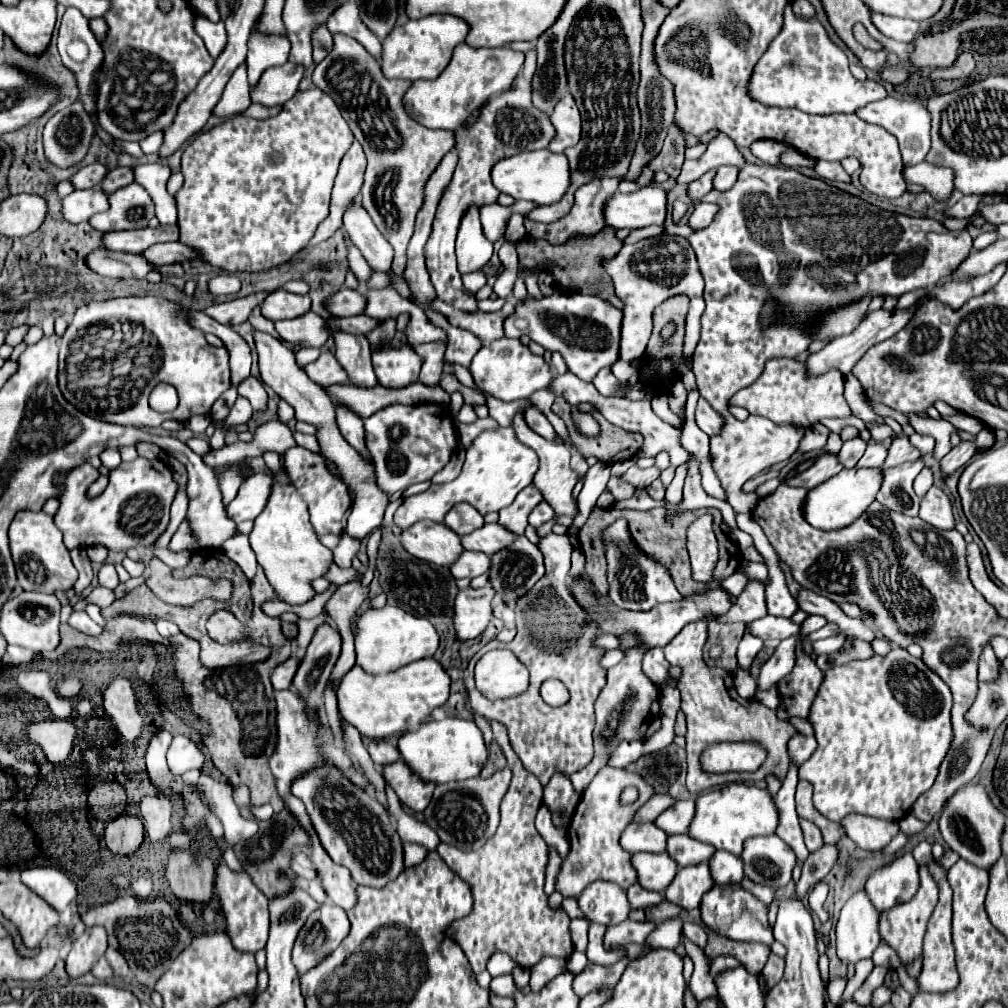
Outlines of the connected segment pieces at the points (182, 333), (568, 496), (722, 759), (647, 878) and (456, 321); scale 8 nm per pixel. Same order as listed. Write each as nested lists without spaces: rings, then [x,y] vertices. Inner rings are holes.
[[[157,296],[115,298],[77,308],[73,322],[67,326],[61,338],[59,388],[63,396],[87,416],[135,428],[157,428],[165,420],[187,422],[197,414],[207,416],[213,402],[231,388],[229,356],[225,348],[213,348],[205,340],[205,334],[199,328],[193,328],[191,320],[181,312],[185,312],[185,308],[179,302]],[[159,382],[171,382],[179,394],[179,406],[173,410],[173,414],[161,414],[149,406],[149,394]]]
[[[519,414],[517,418],[513,418],[513,430],[515,436],[521,444],[529,446],[535,450],[535,454],[539,456],[539,470],[533,478],[533,486],[539,488],[539,492],[543,494],[543,498],[553,506],[553,510],[557,512],[557,516],[577,516],[579,514],[579,506],[577,506],[577,498],[573,496],[573,488],[577,484],[577,472],[571,468],[571,452],[565,444],[557,444],[557,442],[547,442],[545,438],[537,436],[523,420],[523,414]]]
[[[715,744],[709,746],[701,764],[707,772],[729,772],[729,770],[747,770],[753,772],[763,762],[765,752],[755,744]]]
[[[665,852],[633,854],[631,866],[637,872],[637,882],[649,892],[663,892],[677,874],[677,864],[673,864],[673,860],[665,856]]]
[[[437,296],[429,302],[429,306],[431,306],[433,312],[443,314],[449,324],[473,332],[483,344],[485,344],[485,342],[493,342],[493,340],[497,340],[497,338],[503,338],[503,320],[505,320],[505,314],[513,310],[513,302],[509,300],[509,302],[507,302],[501,310],[497,310],[497,312],[481,312],[481,310],[465,312],[465,310],[453,308],[451,304],[445,304],[445,302],[439,300]]]

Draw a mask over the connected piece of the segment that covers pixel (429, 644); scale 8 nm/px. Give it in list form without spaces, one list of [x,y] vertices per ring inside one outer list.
[[[383,606],[381,610],[365,610],[355,620],[355,652],[357,666],[361,666],[367,674],[381,674],[389,670],[397,670],[409,662],[433,656],[439,646],[439,636],[429,620],[415,618],[413,614],[397,608]]]

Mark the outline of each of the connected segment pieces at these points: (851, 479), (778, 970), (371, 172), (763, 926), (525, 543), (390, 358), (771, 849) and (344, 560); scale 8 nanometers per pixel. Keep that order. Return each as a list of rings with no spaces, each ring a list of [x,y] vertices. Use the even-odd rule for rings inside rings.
[[[853,468],[841,470],[837,476],[809,490],[805,498],[805,520],[819,530],[839,530],[853,524],[865,508],[875,500],[875,494],[881,486],[881,470],[875,468]]]
[[[771,952],[771,954],[769,954],[769,960],[767,960],[767,964],[765,964],[765,968],[763,968],[761,972],[763,972],[763,976],[765,976],[767,984],[769,984],[769,986],[773,986],[773,984],[777,984],[777,982],[781,980],[784,974],[784,969],[784,959],[779,958],[779,956]]]
[[[333,36],[335,46],[327,58],[315,66],[313,84],[331,94],[345,116],[353,136],[367,154],[365,182],[361,186],[361,206],[369,212],[377,230],[395,248],[393,272],[403,274],[407,244],[413,234],[415,214],[423,204],[423,184],[437,168],[441,156],[453,148],[453,130],[429,130],[405,116],[401,96],[409,80],[385,80],[379,62],[353,38]]]
[[[739,884],[725,886],[725,892],[721,886],[713,886],[709,892],[703,894],[699,910],[701,910],[703,924],[725,938],[741,940],[741,942],[759,942],[767,946],[773,942],[773,932],[767,922],[767,906],[761,904],[749,892],[745,892]]]
[[[525,536],[491,556],[489,584],[505,604],[515,604],[545,574],[541,550]]]
[[[381,346],[371,352],[377,380],[385,388],[403,388],[419,380],[423,358],[407,346]]]
[[[757,836],[743,844],[741,852],[745,878],[769,888],[785,886],[791,880],[795,854],[779,836]]]
[[[343,534],[343,536],[341,536],[339,546],[333,550],[335,564],[337,564],[339,568],[351,568],[351,560],[355,558],[357,550],[359,550],[359,542],[357,542],[357,540],[353,540],[351,536]]]

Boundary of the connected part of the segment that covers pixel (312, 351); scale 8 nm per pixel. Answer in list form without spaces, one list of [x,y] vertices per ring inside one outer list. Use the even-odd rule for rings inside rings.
[[[302,347],[295,353],[296,362],[304,369],[304,367],[309,364],[310,362],[313,362],[320,356],[321,350],[319,348],[305,348]]]

